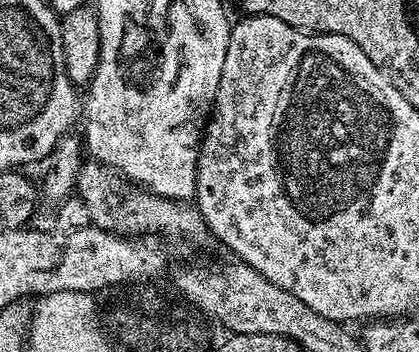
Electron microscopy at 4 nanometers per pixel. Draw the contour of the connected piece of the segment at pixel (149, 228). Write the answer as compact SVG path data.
M88 159L81 164L80 174L76 176L75 192L82 199L82 203L86 203L89 222L107 233L131 238L137 235L165 233L168 237L185 237L188 241L196 241L208 233L208 224L204 222L204 216L195 204L175 201L143 187L133 187L126 183L120 173L101 161Z

